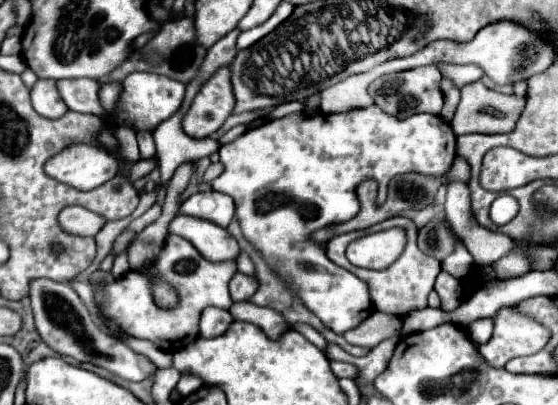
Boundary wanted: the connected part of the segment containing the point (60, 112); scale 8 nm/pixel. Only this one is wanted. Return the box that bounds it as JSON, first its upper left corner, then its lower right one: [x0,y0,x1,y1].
[32,80,66,118]

